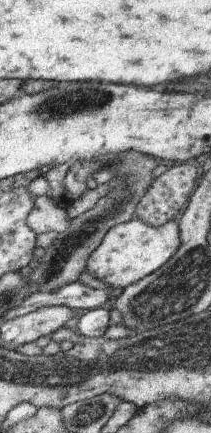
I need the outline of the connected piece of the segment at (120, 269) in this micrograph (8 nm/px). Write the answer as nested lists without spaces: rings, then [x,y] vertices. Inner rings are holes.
[[[134,217],[131,221],[115,225],[109,230],[101,245],[91,254],[86,269],[109,285],[110,292],[116,296],[163,267],[177,253],[181,245],[180,237],[180,224],[177,220],[156,228]]]

